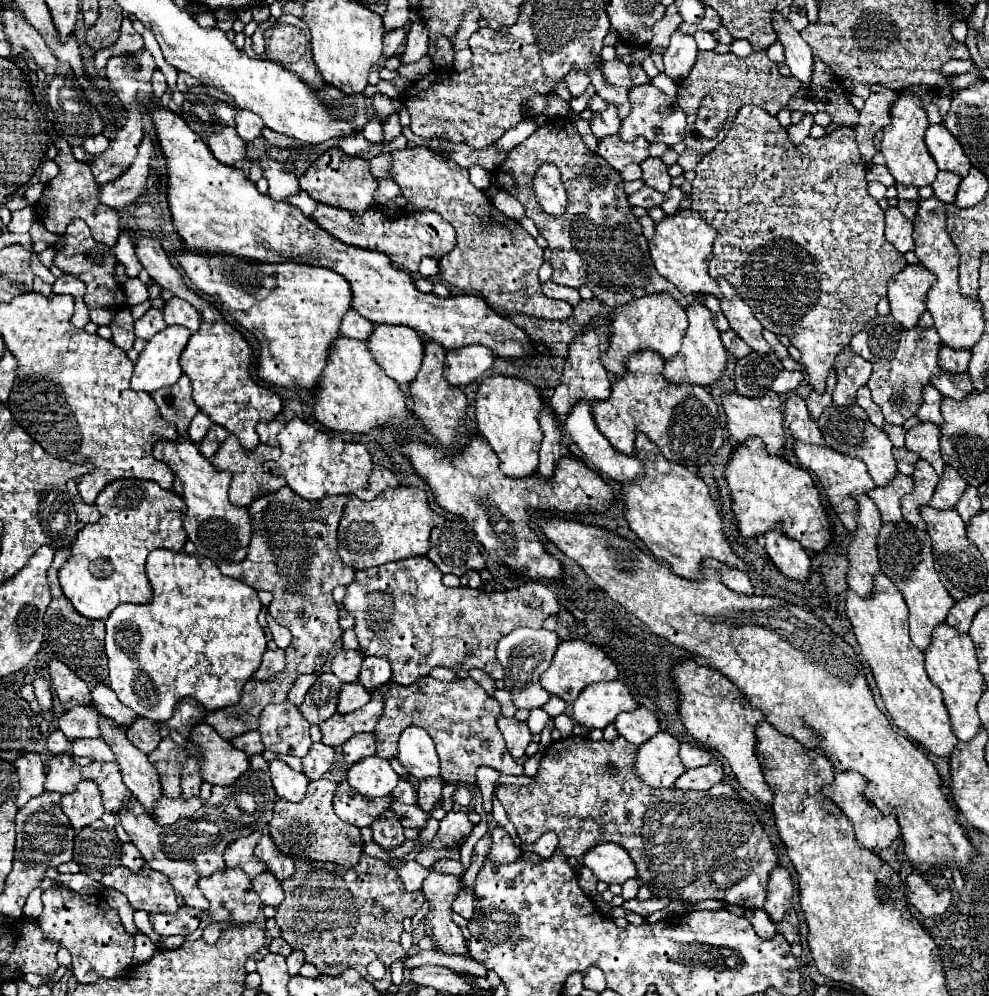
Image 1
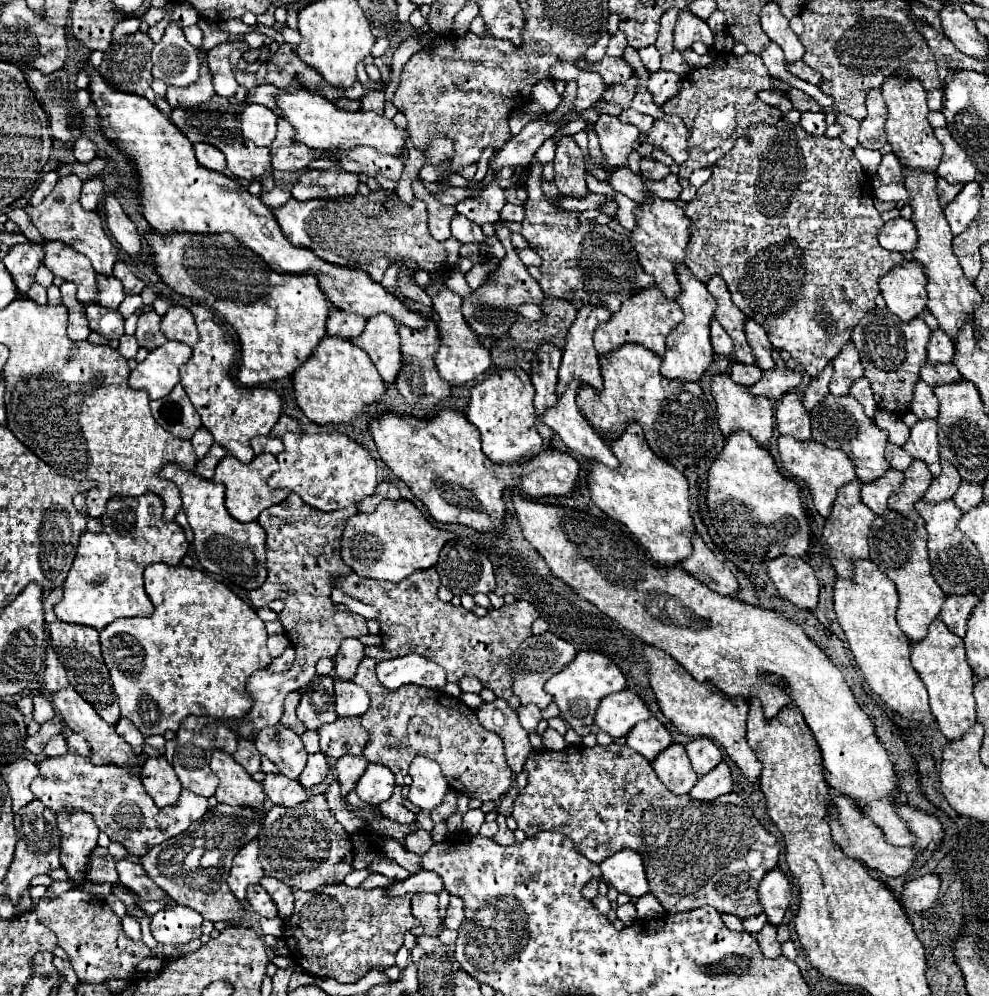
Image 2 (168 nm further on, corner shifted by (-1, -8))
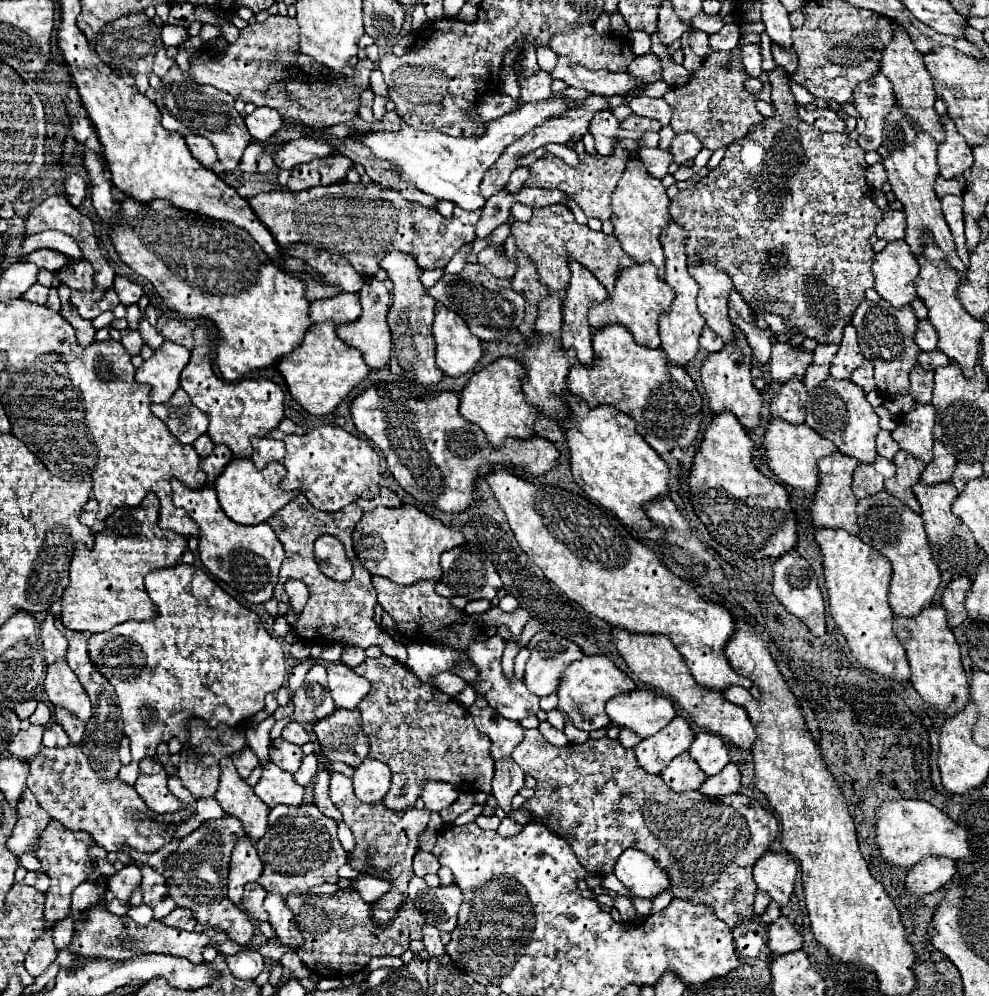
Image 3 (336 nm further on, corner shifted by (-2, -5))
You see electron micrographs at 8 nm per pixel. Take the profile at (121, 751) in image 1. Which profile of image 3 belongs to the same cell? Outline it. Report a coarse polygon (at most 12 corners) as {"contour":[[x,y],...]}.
{"contour":[[66,664],[48,666],[44,690],[52,704],[84,722],[90,698]]}

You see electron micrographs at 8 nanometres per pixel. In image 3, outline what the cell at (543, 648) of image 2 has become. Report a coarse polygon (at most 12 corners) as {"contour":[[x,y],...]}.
{"contour":[[552,632],[530,644],[526,684],[536,696],[558,688],[584,652]]}

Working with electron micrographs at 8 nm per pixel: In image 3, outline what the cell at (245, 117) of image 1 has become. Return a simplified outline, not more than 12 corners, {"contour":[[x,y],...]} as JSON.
{"contour":[[268,106],[244,118],[250,136],[266,140],[282,128],[280,114]]}

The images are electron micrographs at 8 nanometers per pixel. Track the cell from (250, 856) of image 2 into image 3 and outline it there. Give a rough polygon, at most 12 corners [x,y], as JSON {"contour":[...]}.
{"contour":[[238,840],[230,854],[228,898],[258,882],[262,860],[252,840]]}

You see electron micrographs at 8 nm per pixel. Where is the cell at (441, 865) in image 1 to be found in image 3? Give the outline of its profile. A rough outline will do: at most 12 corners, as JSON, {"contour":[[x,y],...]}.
{"contour":[[356,876],[350,888],[362,900],[376,902],[390,890],[388,880]]}

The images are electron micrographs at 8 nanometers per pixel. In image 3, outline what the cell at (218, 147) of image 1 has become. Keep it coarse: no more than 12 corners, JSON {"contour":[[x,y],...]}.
{"contour":[[184,136],[192,156],[206,168],[218,160],[202,136]]}

